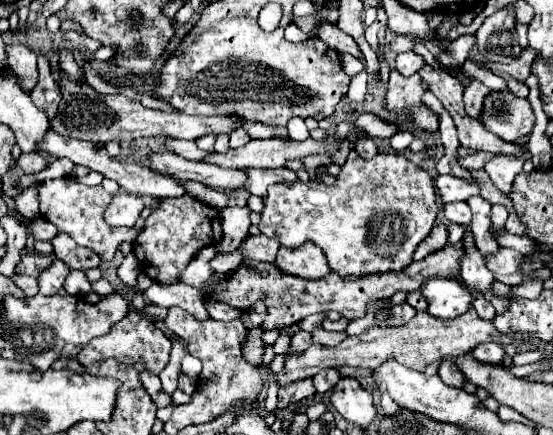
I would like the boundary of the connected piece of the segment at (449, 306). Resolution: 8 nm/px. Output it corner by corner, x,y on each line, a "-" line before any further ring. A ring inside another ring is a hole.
433,278
423,284
419,290
427,300
427,312
435,318
457,318
471,308
471,294
457,284
455,280
447,278

